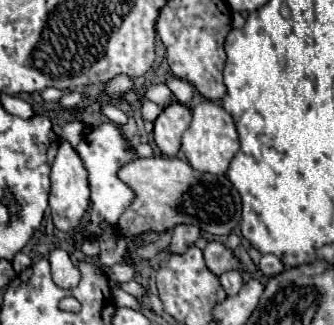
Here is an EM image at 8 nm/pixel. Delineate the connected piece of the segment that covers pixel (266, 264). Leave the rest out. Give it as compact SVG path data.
M263 255L259 261L259 269L263 271L263 275L273 277L273 275L279 275L283 271L283 263L275 255Z

